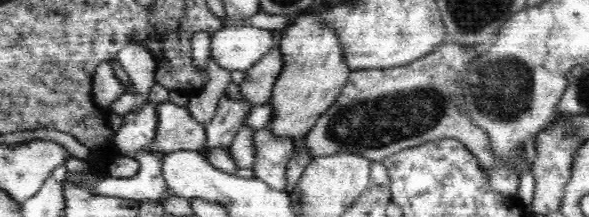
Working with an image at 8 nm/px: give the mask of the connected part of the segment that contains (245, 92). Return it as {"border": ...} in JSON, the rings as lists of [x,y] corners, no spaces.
{"border":[[[278,46],[267,51],[246,73],[245,81],[238,85],[242,101],[253,106],[271,101],[274,85],[284,70],[284,58]]]}

